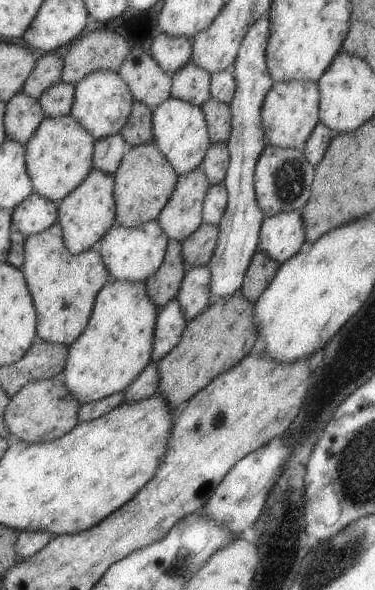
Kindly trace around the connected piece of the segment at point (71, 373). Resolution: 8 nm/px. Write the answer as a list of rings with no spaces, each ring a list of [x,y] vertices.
[[[108,279],[96,296],[91,318],[83,334],[68,346],[66,367],[60,376],[80,404],[124,391],[139,376],[149,361],[153,360],[152,348],[158,314],[159,308],[150,299],[143,281]]]

